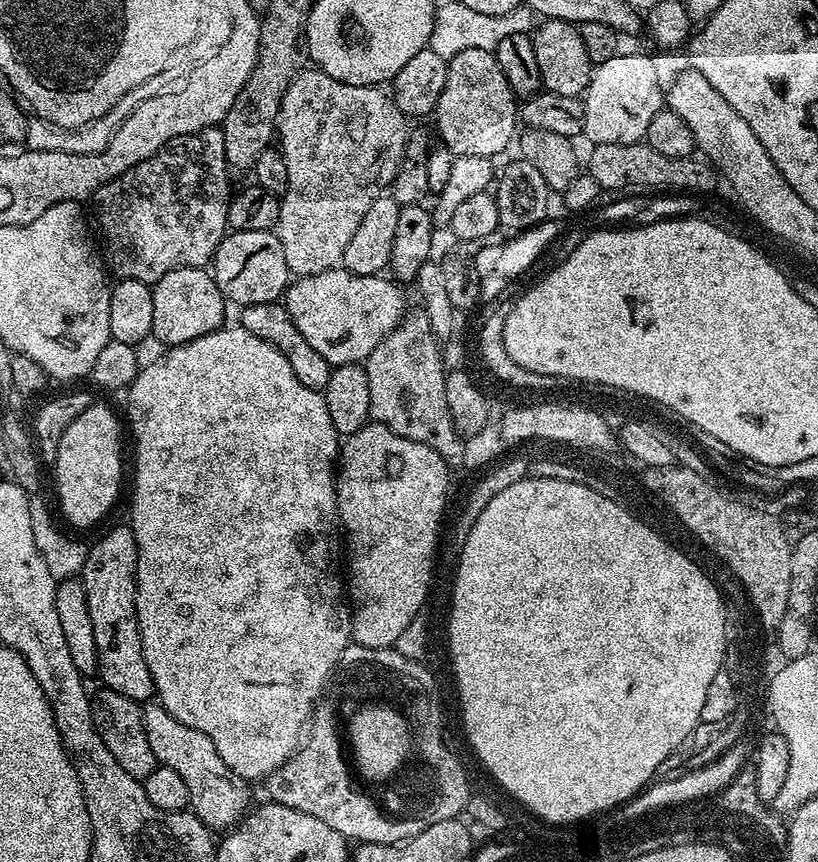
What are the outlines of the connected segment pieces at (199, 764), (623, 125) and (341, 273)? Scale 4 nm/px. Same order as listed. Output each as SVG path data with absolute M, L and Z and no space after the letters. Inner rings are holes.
M158 702L143 705L146 738L150 738L150 750L154 750L157 765L178 770L182 782L186 782L186 790L190 790L188 799L191 811L209 830L224 828L231 830L244 819L249 811L249 781L244 780L214 750L214 742L206 734L186 727L178 718L169 714Z
M632 52L610 58L610 62L595 65L588 91L583 93L584 116L582 115L582 131L598 144L638 144L647 137L650 122L654 122L654 114L658 114L666 104L666 88L660 85L660 72L656 64L648 56L639 56Z
M337 266L322 274L293 279L282 303L302 338L306 338L328 364L360 364L404 317L406 305L400 291L399 283L383 275L355 276Z

